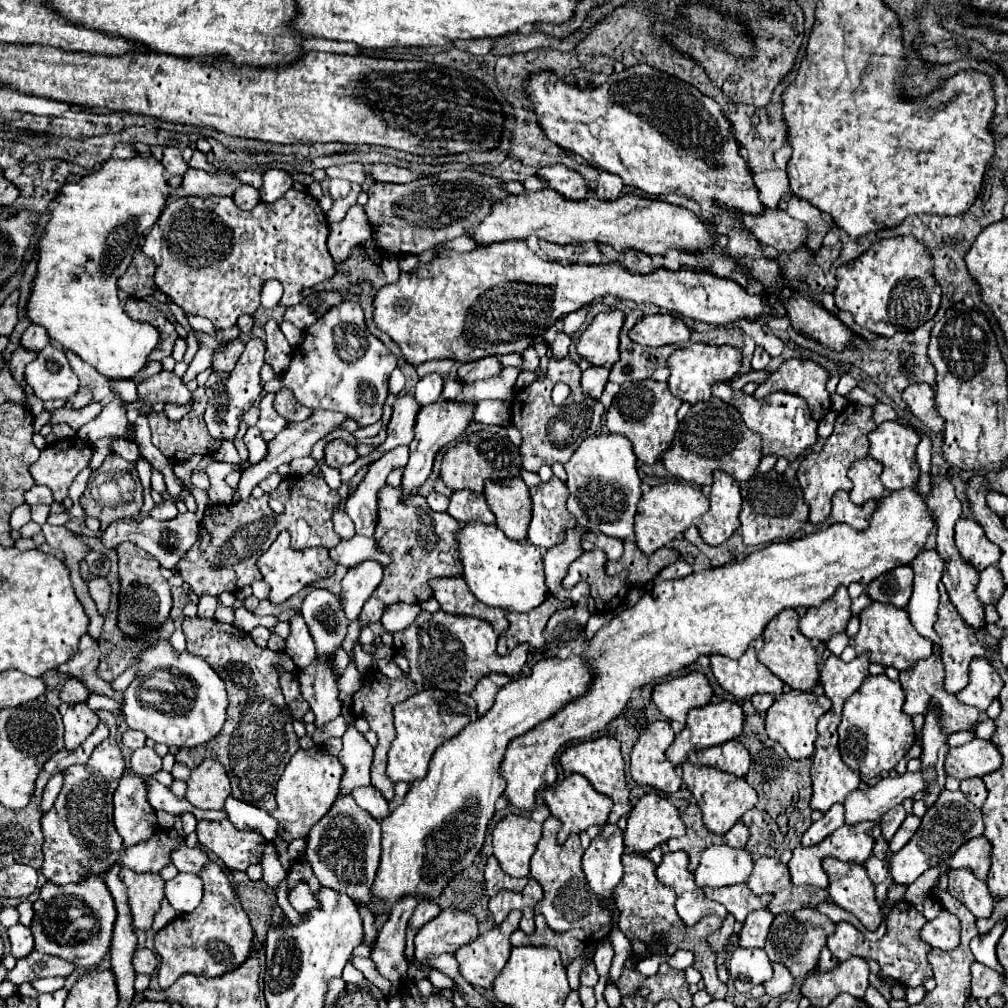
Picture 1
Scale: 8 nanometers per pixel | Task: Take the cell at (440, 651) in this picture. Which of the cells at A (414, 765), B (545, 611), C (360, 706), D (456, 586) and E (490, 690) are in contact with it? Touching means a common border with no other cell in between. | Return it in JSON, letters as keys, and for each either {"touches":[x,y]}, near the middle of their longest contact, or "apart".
{"A":{"touches":[445,690]},"B":{"touches":[511,649]},"C":{"touches":[413,680]},"D":{"touches":[471,616]},"E":{"touches":[489,675]}}

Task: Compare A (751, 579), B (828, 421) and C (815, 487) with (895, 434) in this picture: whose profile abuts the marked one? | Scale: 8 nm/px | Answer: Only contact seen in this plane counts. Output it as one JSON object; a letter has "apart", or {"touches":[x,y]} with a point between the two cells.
{"A":{"touches":[902,488]},"B":"apart","C":{"touches":[868,439]}}

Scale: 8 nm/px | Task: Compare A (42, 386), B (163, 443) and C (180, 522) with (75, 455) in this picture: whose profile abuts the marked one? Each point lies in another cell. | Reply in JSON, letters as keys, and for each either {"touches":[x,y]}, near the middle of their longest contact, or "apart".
{"A":"apart","B":"apart","C":"apart"}

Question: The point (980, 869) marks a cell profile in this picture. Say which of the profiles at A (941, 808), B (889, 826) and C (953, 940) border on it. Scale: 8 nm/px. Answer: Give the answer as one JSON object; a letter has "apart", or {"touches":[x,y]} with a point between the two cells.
{"A":{"touches":[962,846]},"B":"apart","C":"apart"}

